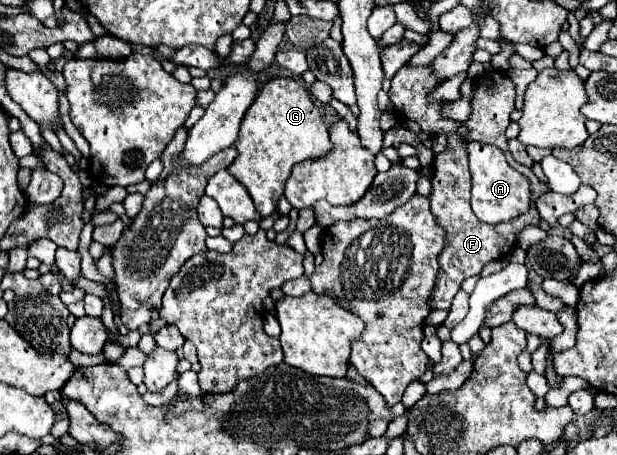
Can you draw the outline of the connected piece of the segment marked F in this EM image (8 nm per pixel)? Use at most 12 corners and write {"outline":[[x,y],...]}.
{"outline":[[449,137],[431,179],[445,231],[431,309],[451,309],[463,279],[515,249],[529,209],[487,225],[471,209],[461,137]]}

